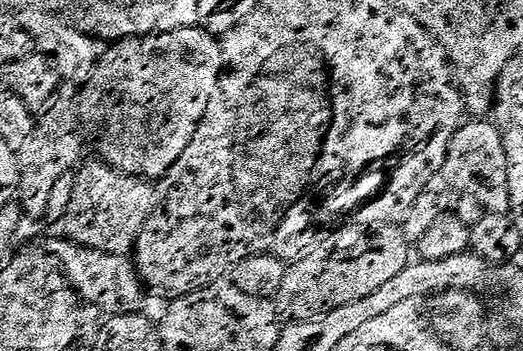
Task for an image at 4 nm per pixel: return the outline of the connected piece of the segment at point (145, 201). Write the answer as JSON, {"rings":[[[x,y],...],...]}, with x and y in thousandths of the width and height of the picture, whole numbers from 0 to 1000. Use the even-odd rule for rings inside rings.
{"rings":[[[195,456],[180,459],[161,459],[141,487],[140,558],[117,635],[119,664],[151,701],[249,726],[258,704],[258,678],[293,595],[291,533],[287,541],[275,510],[235,496]]]}

